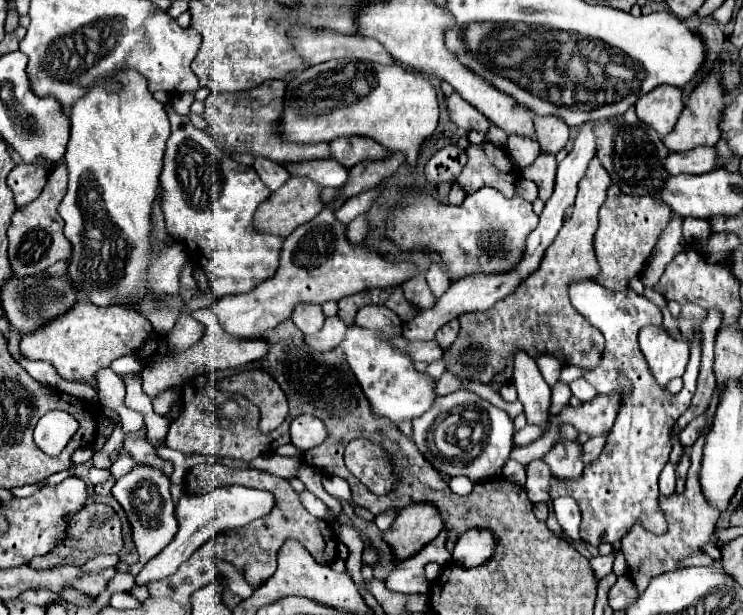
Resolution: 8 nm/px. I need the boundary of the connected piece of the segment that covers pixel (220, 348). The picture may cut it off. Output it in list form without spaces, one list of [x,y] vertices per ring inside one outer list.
[[[208,306],[208,308],[200,308],[196,312],[192,312],[192,316],[196,320],[200,320],[206,328],[206,334],[200,342],[196,342],[192,348],[188,348],[182,354],[166,354],[164,358],[158,358],[156,362],[152,362],[150,366],[146,366],[142,370],[142,388],[144,392],[154,398],[156,394],[168,390],[170,386],[180,386],[188,380],[192,380],[194,376],[212,372],[212,370],[226,370],[226,368],[240,368],[248,362],[260,360],[266,354],[266,344],[260,338],[242,338],[242,336],[232,336],[228,332],[222,330],[220,322],[216,320],[216,312]]]

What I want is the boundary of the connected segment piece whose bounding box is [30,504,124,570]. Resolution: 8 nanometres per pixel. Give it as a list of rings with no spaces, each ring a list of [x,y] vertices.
[[[88,504],[84,506],[84,510],[80,510],[80,514],[74,514],[70,522],[72,522],[72,538],[68,538],[68,542],[62,542],[56,550],[52,550],[52,554],[46,554],[44,558],[34,558],[30,562],[32,568],[42,570],[42,568],[52,568],[62,564],[84,564],[98,554],[116,554],[122,550],[124,540],[122,540],[120,520],[110,506]]]

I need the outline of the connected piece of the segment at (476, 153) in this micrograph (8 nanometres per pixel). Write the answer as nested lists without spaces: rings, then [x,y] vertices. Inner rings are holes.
[[[482,142],[476,146],[468,146],[468,162],[458,176],[458,184],[466,190],[466,194],[474,194],[476,190],[490,186],[500,190],[506,198],[516,196],[516,180],[520,170],[510,160],[504,148]]]

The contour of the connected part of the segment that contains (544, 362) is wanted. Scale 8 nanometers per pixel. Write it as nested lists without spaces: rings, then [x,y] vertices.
[[[540,354],[536,359],[536,363],[546,383],[550,387],[554,386],[559,380],[560,371],[562,369],[558,359],[550,354]]]

